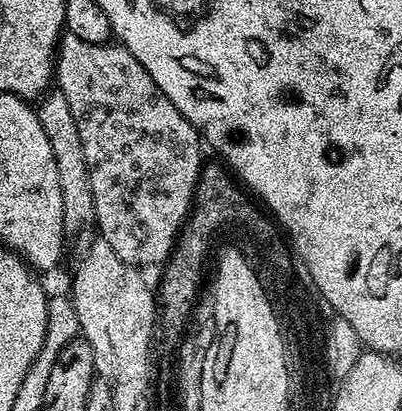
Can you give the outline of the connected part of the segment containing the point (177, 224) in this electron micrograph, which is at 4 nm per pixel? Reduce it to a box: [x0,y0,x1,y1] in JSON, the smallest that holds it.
[55,34,203,267]

